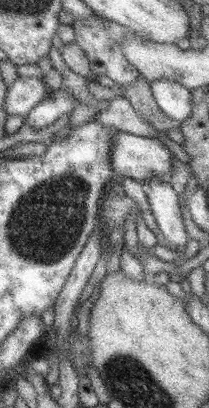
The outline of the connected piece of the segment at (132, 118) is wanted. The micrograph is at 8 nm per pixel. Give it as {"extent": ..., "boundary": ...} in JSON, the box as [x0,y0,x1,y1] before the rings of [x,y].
{"extent":[94,97,164,138],"boundary":[[[124,97],[113,99],[106,110],[98,112],[94,118],[99,124],[112,126],[116,130],[154,138],[157,135],[162,136],[164,132],[153,128],[148,122],[145,122]]]}

